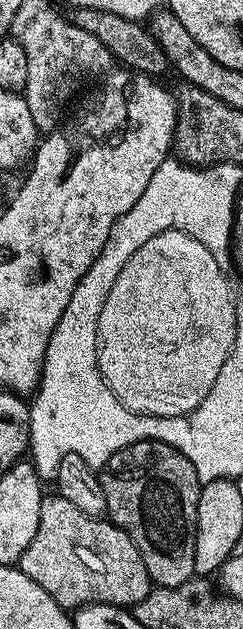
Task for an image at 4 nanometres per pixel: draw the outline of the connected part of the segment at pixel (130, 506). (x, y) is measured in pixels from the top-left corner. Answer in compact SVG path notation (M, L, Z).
M147 441L130 444L119 450L114 456L110 456L110 460L104 465L103 470L99 471L99 475L102 492L106 496L107 517L118 529L126 532L126 536L130 536L130 540L139 548L142 564L146 564L146 572L152 577L153 583L156 586L181 586L190 581L195 575L196 517L198 516L198 500L202 487L198 472L194 472L194 464L190 464L190 460L186 460L186 456L182 456L182 452L170 448L170 444Z

